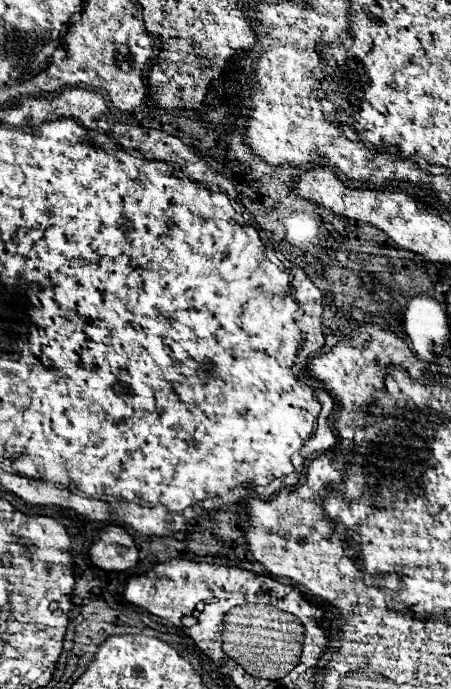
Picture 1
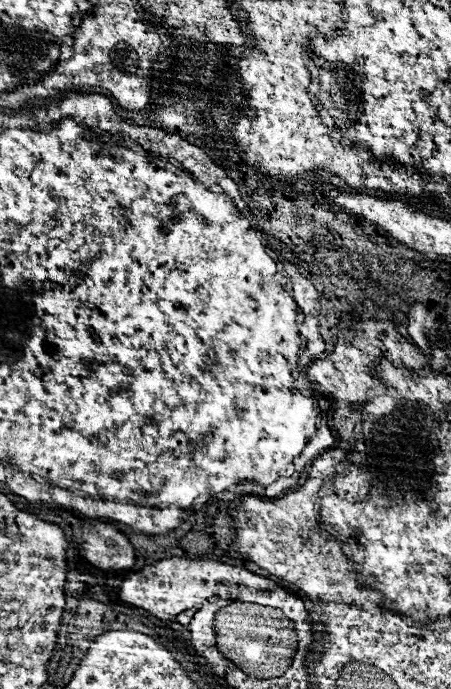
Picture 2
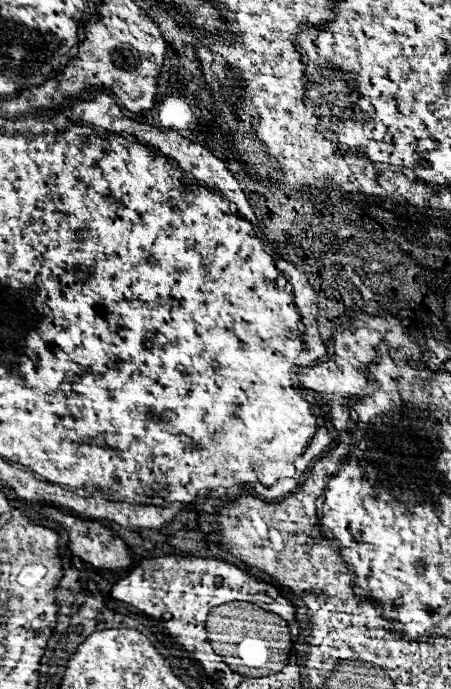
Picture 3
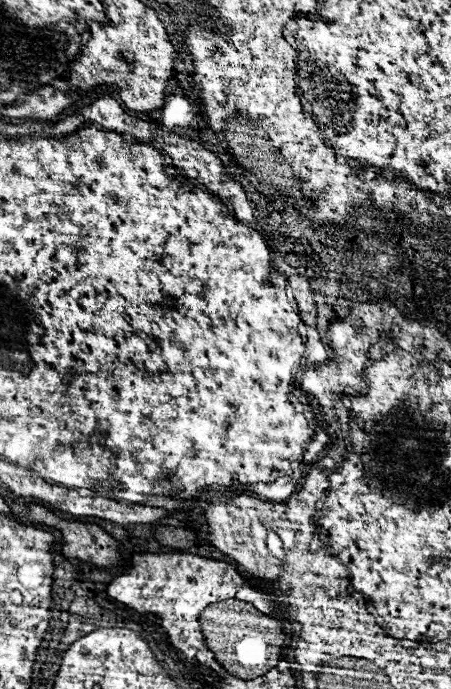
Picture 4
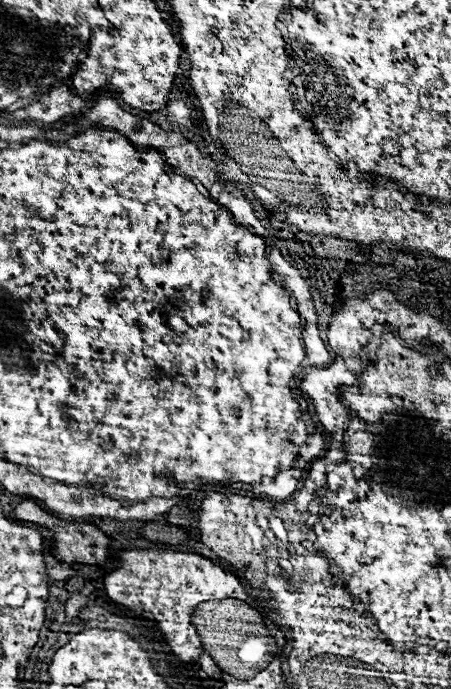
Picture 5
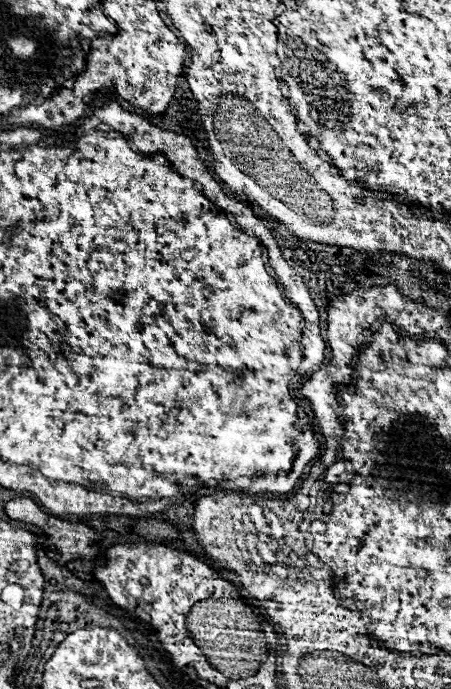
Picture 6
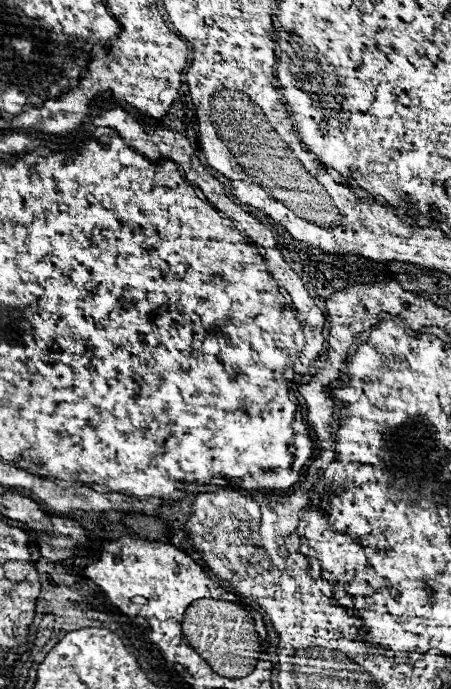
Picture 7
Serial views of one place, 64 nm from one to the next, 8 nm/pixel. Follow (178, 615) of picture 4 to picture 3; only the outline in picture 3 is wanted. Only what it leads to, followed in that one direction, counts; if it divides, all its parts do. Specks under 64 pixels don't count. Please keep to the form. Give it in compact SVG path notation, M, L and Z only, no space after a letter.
M194 556L144 558L134 570L130 570L126 578L120 578L112 586L112 596L146 614L168 614L170 616L166 620L168 632L190 654L194 654L194 646L208 644L204 622L210 608L216 604L240 600L240 602L252 602L268 612L274 610L276 614L278 610L286 610L284 614L280 612L280 616L286 622L294 622L294 612L296 612L296 608L272 584L248 576L234 564L208 560L208 558L194 558Z

